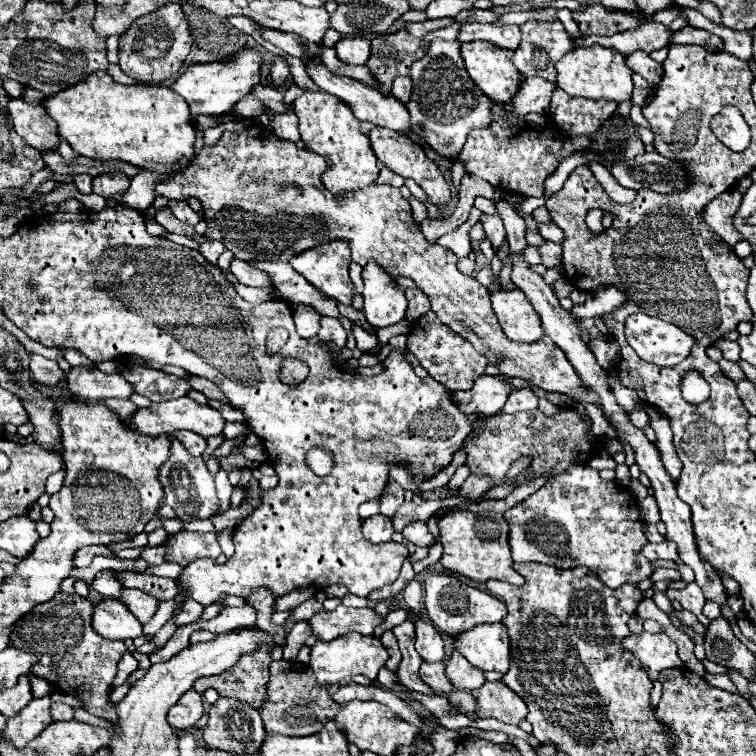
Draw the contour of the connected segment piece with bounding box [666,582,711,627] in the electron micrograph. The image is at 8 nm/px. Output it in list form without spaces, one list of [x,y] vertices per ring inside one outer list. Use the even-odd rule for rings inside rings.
[[[695,582],[688,584],[685,588],[680,590],[668,588],[666,595],[670,600],[678,601],[684,609],[694,613],[698,621],[705,627],[710,624],[711,620],[702,613],[706,598],[701,588]]]

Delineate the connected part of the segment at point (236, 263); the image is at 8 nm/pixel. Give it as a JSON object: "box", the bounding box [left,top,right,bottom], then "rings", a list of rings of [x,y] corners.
{"box":[230,259,274,288],"rings":[[[232,259],[232,261],[230,261],[230,271],[236,275],[236,279],[238,279],[242,285],[258,288],[274,288],[266,273],[256,273],[256,269],[252,269],[252,265],[248,265],[246,261]]]}

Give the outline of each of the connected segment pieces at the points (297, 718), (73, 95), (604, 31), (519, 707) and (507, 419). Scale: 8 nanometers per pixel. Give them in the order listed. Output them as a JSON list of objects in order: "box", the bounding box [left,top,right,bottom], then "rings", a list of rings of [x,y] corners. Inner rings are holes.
[{"box":[260,661,340,737],"rings":[[[274,661],[270,665],[270,683],[268,683],[268,705],[260,709],[264,729],[268,735],[286,735],[286,737],[306,737],[312,733],[318,733],[322,725],[328,719],[334,719],[334,715],[340,711],[340,707],[330,701],[324,687],[314,685],[314,673],[310,667],[304,667],[304,671],[296,671],[296,665],[290,661]]]},{"box":[44,73,196,173],"rings":[[[92,73],[74,87],[68,87],[44,101],[48,115],[58,123],[58,133],[62,139],[70,143],[70,147],[84,157],[100,159],[100,161],[124,161],[134,167],[164,173],[166,167],[186,169],[196,153],[194,153],[194,121],[188,109],[188,103],[168,87],[150,87],[150,85],[120,85],[108,73]]]},{"box":[572,5,640,35],"rings":[[[592,5],[578,13],[572,13],[572,19],[584,35],[616,35],[640,27],[640,21],[636,21],[636,17],[624,17],[622,13],[608,15],[608,11],[600,9],[600,5]]]},{"box":[472,681,528,725],"rings":[[[486,681],[480,689],[472,691],[472,697],[476,699],[478,717],[492,717],[502,723],[518,725],[528,715],[526,703],[502,681]]]},{"box":[464,409,594,485],"rings":[[[538,409],[534,411],[526,411],[526,413],[514,413],[514,415],[506,415],[506,413],[498,413],[496,417],[488,419],[488,421],[478,421],[476,425],[486,423],[486,429],[480,437],[468,437],[464,441],[464,451],[466,451],[466,465],[470,467],[472,473],[488,473],[494,481],[494,485],[502,485],[506,483],[506,473],[510,469],[510,465],[520,457],[520,455],[532,455],[532,467],[528,471],[532,471],[532,475],[518,475],[514,479],[514,483],[526,483],[532,481],[534,477],[550,471],[550,479],[556,477],[556,473],[572,467],[572,465],[584,465],[588,463],[592,451],[594,451],[594,443],[590,441],[590,437],[584,433],[584,425],[586,421],[574,411],[574,409],[564,409],[558,415],[546,417],[544,413],[540,413]]]}]

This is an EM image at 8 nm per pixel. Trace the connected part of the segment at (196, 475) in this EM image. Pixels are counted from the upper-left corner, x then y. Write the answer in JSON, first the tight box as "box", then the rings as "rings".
{"box":[160,441,220,523],"rings":[[[172,441],[170,459],[160,469],[160,483],[162,483],[164,495],[166,495],[164,503],[168,503],[176,511],[176,517],[182,523],[188,523],[188,521],[194,521],[194,519],[210,519],[220,509],[220,499],[216,495],[214,477],[210,475],[204,459],[192,457],[178,441]]]}

